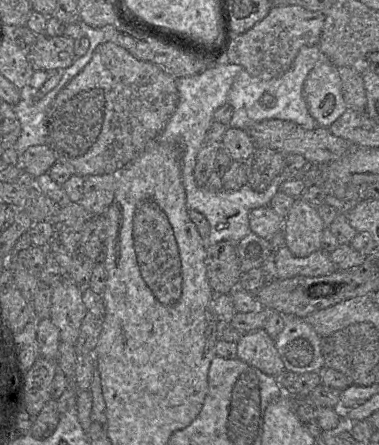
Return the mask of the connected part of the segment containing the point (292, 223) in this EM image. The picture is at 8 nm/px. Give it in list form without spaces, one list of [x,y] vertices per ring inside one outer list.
[[[297,198],[283,221],[286,247],[296,257],[307,257],[321,250],[322,235],[326,227],[317,208]]]

